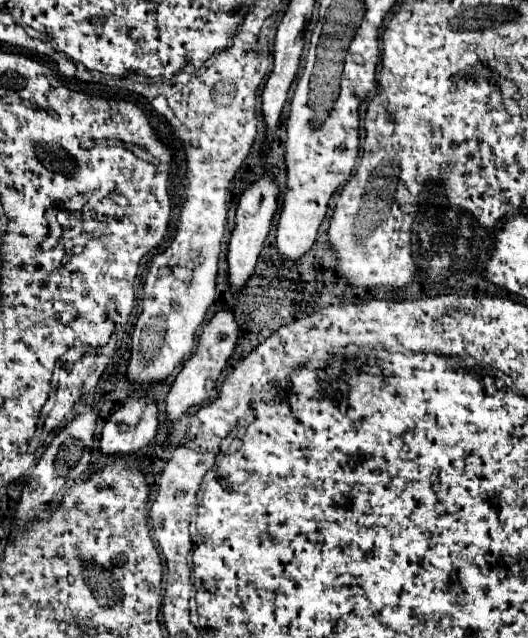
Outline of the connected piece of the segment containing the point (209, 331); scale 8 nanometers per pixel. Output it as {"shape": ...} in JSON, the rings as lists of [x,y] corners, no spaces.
{"shape":[[[223,308],[209,320],[209,324],[203,328],[203,334],[199,336],[199,346],[195,348],[193,356],[183,364],[183,370],[177,374],[169,394],[165,398],[165,418],[169,422],[179,420],[195,404],[211,402],[217,396],[215,382],[217,382],[221,370],[225,368],[225,362],[233,354],[233,348],[235,348],[235,342],[237,342],[237,334],[239,334],[239,328],[237,328],[237,324],[233,320],[233,312],[231,310]]]}

